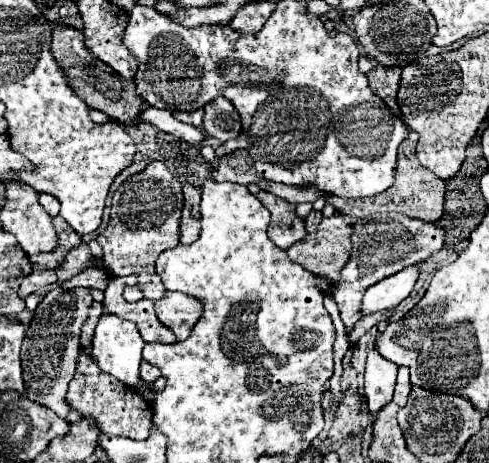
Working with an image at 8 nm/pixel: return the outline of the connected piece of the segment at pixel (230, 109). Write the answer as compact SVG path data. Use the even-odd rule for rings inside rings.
M215 98L205 106L203 128L209 136L225 142L229 138L239 136L241 132L241 118L235 106L225 98Z

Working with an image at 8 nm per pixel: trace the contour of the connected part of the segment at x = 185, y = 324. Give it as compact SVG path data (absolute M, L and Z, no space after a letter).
M165 292L165 296L155 302L155 314L159 322L177 336L177 340L185 340L201 318L203 304L183 292Z

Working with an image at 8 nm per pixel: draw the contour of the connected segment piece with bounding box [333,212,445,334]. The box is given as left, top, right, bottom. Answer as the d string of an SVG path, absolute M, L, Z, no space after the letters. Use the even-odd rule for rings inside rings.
M389 214L389 224L387 222L365 222L359 220L353 226L355 232L355 252L351 252L351 258L347 262L347 266L341 270L341 278L339 282L333 286L333 296L335 302L339 306L341 312L341 320L345 324L347 334L353 330L353 326L361 320L361 300L363 300L363 292L381 282L387 276L397 274L399 270L419 264L423 260L427 260L429 256L437 254L443 248L443 238L445 238L445 230L431 224L431 222L423 222L423 220L415 220L415 218L407 218L403 214Z

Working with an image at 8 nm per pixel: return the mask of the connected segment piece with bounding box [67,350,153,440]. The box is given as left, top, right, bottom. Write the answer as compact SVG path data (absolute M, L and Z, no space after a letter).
M83 350L79 354L75 378L69 384L67 402L81 416L95 418L99 424L99 430L109 436L125 436L125 438L133 438L133 440L147 440L147 436L149 436L151 418L153 418L151 406L143 400L143 396L139 392L135 392L133 388L127 388L123 382L115 380L115 376L105 374L95 364L95 360L91 356L87 356Z

